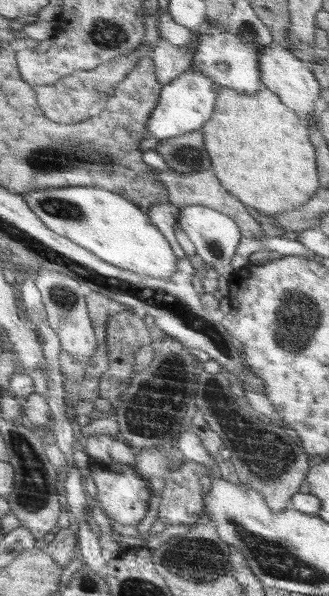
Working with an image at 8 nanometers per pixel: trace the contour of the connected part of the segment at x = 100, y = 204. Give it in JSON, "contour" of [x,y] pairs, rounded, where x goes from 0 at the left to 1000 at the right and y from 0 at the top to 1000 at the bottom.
{"contour":[[[210,312],[195,315],[106,317],[94,324],[52,324],[73,327],[73,334],[94,344],[109,361],[164,388],[204,398],[213,404],[258,414],[353,448],[389,455],[438,460],[462,466],[517,466],[535,456],[535,428],[523,424],[517,411],[492,398],[492,391],[450,371],[450,357],[429,352],[407,339],[386,337],[365,326],[340,324],[328,317],[286,312]]]}

